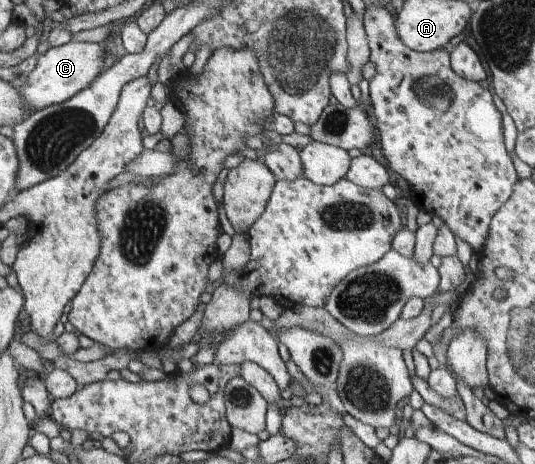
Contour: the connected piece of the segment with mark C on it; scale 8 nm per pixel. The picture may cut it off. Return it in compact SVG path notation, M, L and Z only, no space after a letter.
M72 42L62 46L51 47L45 54L37 56L37 66L27 81L19 87L24 96L25 106L34 113L53 104L60 104L69 100L93 83L93 80L106 68L106 49L97 42Z

